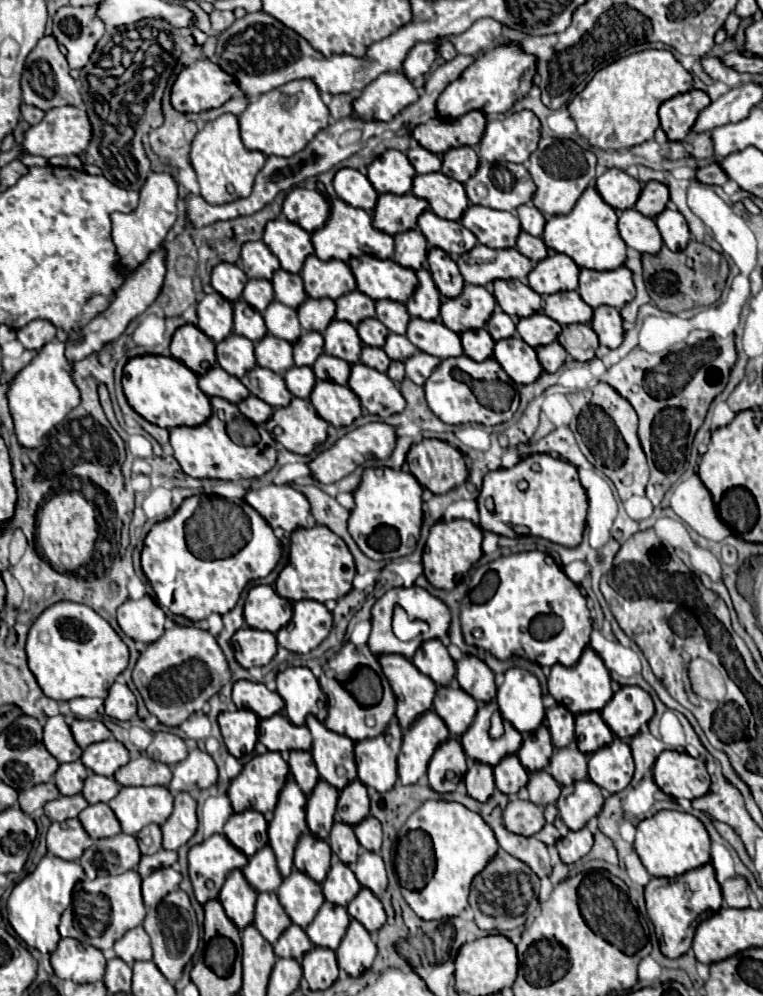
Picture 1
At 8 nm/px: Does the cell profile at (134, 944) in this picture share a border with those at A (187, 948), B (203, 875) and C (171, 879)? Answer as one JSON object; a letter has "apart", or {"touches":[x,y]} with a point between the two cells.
{"A":{"touches":[149,940]},"B":"apart","C":"apart"}

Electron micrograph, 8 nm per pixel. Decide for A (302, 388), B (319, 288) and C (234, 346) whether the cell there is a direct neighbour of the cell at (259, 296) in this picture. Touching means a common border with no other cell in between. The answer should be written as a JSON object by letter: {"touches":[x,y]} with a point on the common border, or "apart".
{"A":"apart","B":"apart","C":"apart"}

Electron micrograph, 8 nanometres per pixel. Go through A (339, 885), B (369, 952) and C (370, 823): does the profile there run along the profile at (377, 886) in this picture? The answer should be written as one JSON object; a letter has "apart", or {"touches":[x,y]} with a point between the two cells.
{"A":{"touches":[355,876]},"B":"apart","C":{"touches":[369,849]}}

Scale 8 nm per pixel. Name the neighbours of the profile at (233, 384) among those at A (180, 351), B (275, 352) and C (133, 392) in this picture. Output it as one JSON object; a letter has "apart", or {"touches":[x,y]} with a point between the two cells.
{"A":{"touches":[208,370]},"B":"apart","C":{"touches":[201,389]}}

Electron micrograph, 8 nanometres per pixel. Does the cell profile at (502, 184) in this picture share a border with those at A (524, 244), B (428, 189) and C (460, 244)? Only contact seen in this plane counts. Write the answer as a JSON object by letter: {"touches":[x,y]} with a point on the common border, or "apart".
{"A":"apart","B":{"touches":[466,194]},"C":"apart"}

